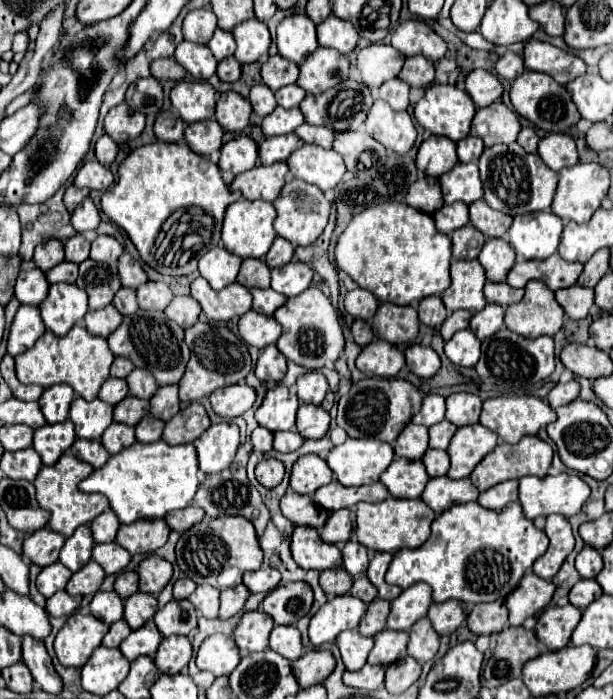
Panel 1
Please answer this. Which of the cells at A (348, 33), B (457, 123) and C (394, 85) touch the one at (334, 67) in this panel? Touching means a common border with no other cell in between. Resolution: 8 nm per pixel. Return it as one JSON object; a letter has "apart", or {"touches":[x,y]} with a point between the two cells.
{"A":{"touches":[334,48]},"B":"apart","C":"apart"}

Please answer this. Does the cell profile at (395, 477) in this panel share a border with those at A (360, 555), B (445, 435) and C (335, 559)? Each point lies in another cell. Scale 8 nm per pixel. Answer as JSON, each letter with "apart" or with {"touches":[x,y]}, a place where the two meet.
{"A":"apart","B":"apart","C":"apart"}

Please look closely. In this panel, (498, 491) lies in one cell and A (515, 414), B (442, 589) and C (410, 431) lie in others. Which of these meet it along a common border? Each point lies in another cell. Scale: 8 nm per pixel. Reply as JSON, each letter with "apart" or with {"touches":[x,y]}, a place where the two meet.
{"A":"apart","B":{"touches":[492,508]},"C":"apart"}

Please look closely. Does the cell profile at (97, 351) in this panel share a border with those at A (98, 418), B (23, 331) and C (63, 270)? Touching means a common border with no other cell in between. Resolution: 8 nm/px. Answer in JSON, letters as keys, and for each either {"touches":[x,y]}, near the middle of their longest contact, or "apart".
{"A":{"touches":[85,398]},"B":{"touches":[31,347]},"C":"apart"}

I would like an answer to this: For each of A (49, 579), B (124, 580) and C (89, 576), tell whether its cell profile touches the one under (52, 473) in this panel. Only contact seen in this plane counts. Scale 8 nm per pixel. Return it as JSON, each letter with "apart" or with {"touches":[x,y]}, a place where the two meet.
{"A":"apart","B":"apart","C":"apart"}

